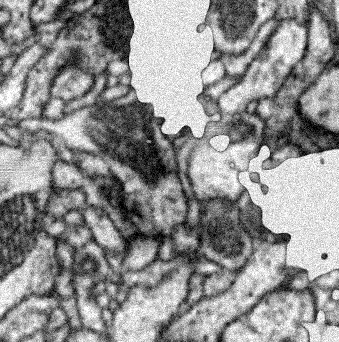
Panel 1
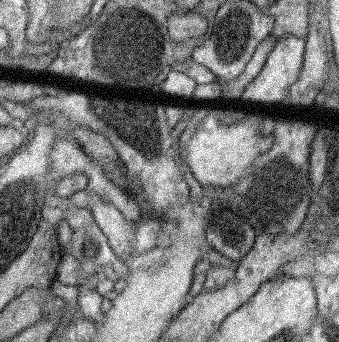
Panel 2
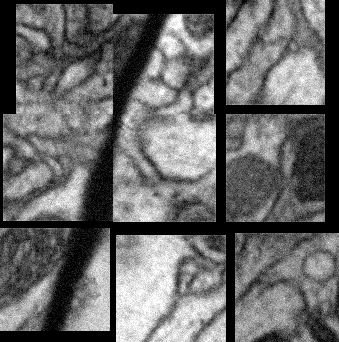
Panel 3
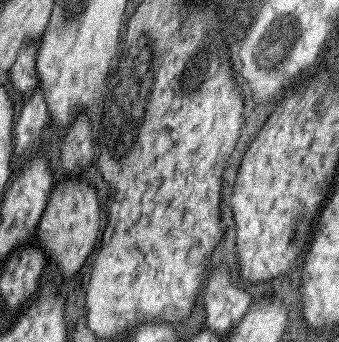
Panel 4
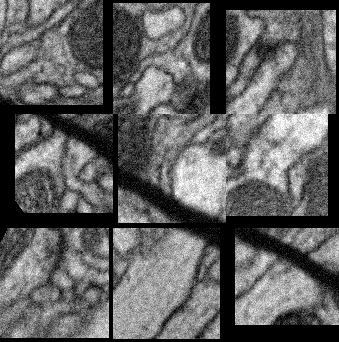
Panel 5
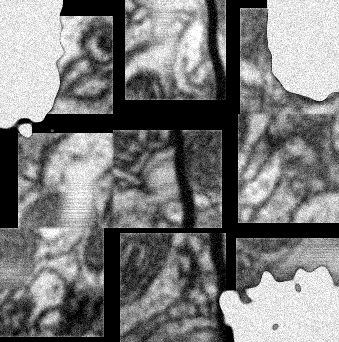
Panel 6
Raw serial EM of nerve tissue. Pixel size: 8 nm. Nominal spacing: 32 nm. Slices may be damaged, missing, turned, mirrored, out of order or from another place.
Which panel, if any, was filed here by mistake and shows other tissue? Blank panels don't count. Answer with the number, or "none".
4

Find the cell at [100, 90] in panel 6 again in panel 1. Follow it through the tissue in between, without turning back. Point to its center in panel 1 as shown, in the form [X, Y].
[214, 285]

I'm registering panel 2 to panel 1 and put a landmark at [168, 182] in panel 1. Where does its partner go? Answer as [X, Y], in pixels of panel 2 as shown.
[171, 165]

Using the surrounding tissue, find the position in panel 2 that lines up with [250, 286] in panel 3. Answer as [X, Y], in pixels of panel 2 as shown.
[259, 286]

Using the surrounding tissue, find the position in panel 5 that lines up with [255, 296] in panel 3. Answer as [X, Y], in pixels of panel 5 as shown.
[282, 271]

